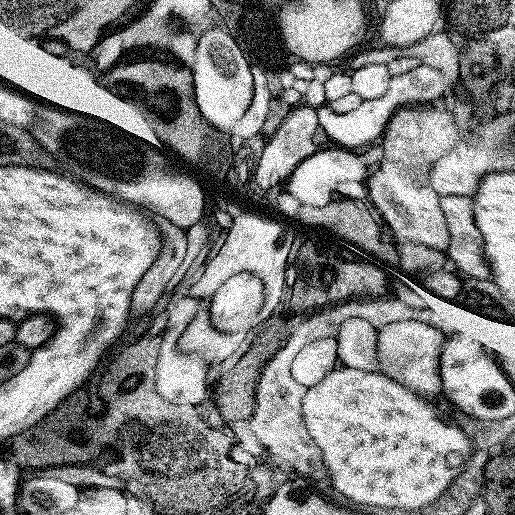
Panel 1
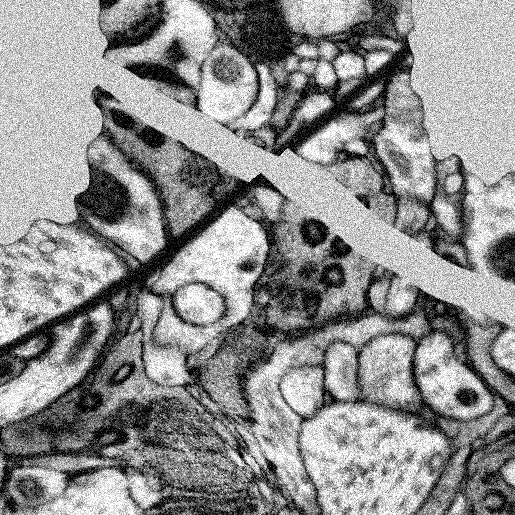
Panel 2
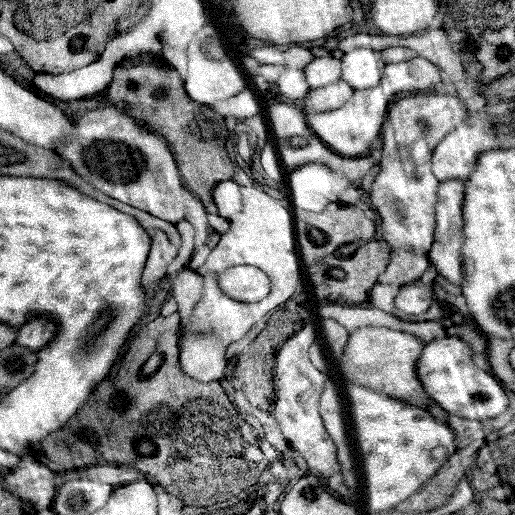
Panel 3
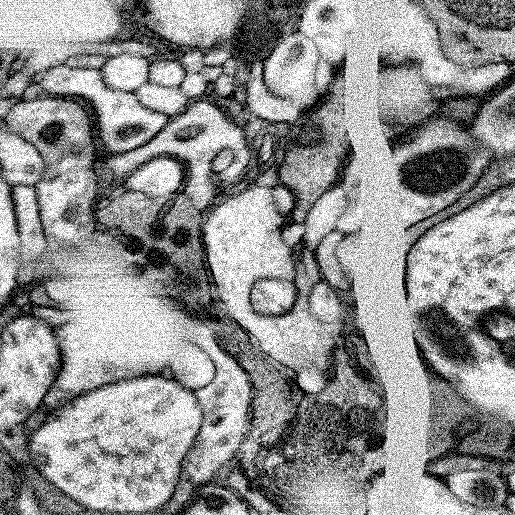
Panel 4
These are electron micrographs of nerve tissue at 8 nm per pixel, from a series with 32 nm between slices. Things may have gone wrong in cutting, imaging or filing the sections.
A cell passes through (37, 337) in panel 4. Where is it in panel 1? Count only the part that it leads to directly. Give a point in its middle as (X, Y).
(471, 380)

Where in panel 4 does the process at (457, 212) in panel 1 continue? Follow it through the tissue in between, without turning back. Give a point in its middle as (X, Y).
(32, 241)

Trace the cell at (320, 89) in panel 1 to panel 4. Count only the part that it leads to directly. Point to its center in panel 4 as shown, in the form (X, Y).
(193, 84)

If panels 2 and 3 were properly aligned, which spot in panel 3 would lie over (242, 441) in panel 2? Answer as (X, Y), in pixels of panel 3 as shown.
(261, 432)

